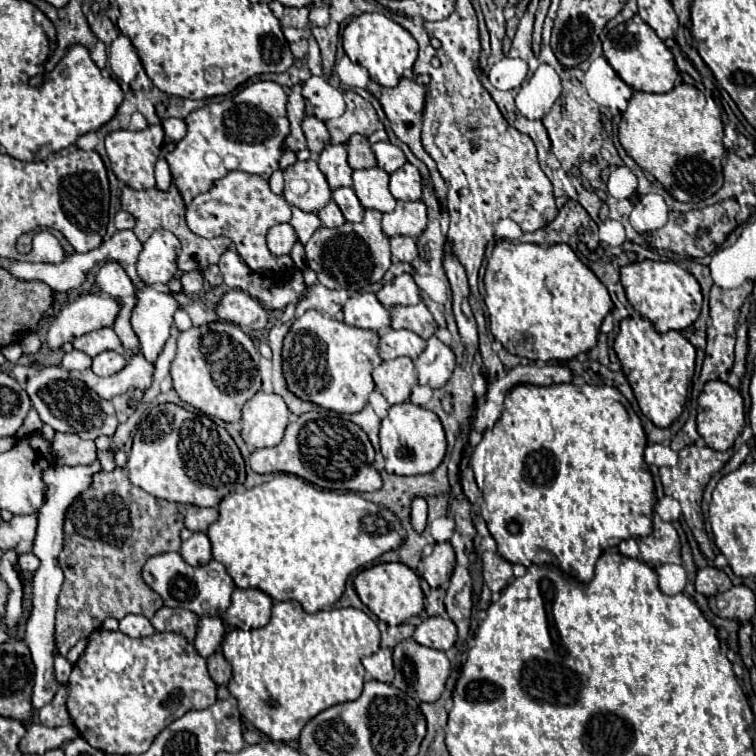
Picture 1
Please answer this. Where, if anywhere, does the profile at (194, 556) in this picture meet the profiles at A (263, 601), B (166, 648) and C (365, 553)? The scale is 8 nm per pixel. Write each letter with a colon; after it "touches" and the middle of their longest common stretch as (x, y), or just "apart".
A: apart
B: apart
C: touches (210, 543)

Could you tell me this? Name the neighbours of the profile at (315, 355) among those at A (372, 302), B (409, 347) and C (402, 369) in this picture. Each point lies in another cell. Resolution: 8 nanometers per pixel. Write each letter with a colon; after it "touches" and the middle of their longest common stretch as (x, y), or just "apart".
A: touches (362, 328)
B: touches (377, 347)
C: touches (371, 374)

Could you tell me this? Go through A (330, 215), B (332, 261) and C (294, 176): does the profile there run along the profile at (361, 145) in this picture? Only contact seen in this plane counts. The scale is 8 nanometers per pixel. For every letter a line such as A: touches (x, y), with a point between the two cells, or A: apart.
A: apart
B: apart
C: apart

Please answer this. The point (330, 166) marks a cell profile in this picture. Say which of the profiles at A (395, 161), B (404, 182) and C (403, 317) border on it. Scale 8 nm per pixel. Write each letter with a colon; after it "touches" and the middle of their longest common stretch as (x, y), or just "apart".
A: apart
B: apart
C: apart

